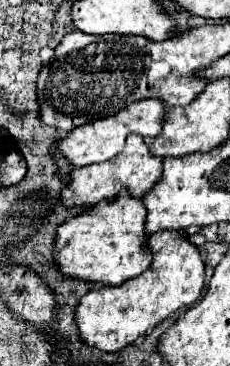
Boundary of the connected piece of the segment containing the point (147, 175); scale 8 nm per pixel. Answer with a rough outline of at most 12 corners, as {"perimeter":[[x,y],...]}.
{"perimeter":[[140,135],[114,159],[72,169],[60,193],[68,209],[140,199],[162,175],[162,159]]}

